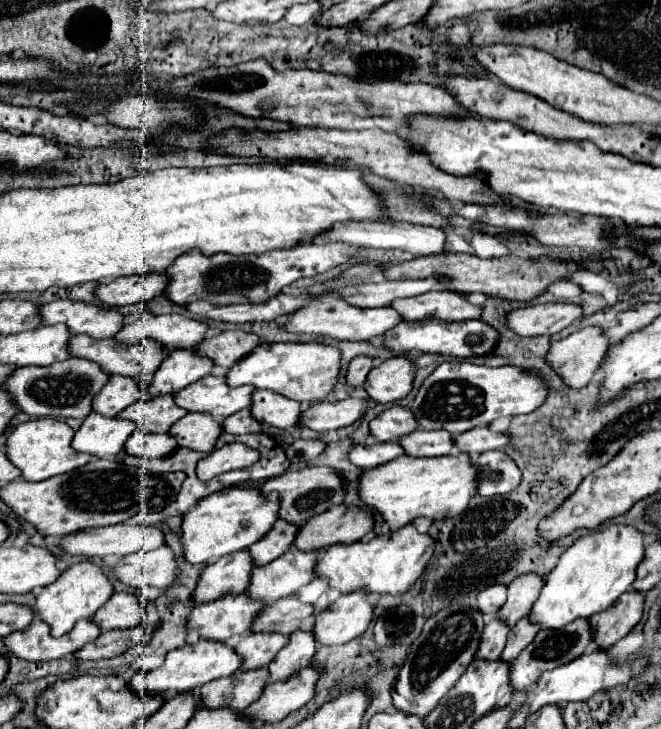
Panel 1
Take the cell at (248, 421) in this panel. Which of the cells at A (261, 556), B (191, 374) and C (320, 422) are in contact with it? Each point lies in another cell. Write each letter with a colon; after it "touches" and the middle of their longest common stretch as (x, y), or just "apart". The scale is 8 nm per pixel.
A: apart
B: apart
C: apart

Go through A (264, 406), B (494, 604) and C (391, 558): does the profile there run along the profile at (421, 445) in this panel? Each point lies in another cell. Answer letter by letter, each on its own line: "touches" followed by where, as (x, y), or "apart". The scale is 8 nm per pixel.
A: apart
B: apart
C: apart

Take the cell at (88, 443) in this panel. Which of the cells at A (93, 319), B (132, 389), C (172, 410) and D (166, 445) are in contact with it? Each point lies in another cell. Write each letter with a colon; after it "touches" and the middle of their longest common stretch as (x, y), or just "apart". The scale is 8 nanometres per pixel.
A: apart
B: touches (104, 415)
C: touches (128, 419)
D: touches (128, 439)

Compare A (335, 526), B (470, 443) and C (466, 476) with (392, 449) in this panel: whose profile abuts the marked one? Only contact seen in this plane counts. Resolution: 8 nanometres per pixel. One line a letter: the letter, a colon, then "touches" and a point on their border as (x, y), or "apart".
A: apart
B: apart
C: touches (385, 463)

